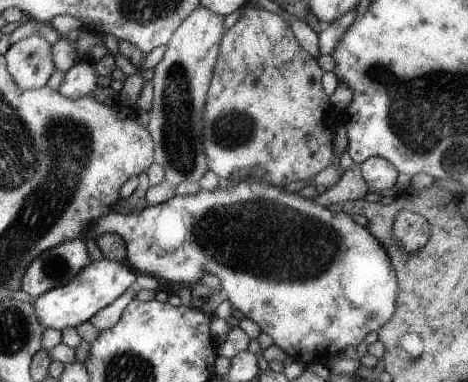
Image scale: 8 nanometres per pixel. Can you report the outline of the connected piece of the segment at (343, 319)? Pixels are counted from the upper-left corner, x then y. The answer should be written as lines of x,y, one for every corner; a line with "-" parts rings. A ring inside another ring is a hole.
249,179
247,181
239,181
232,183
227,187
217,187
212,191
200,190
196,194
177,195
160,203
159,205
146,206
141,213
129,213
129,215
119,214
112,211
105,214
96,221
96,225
92,229
91,235
96,239
104,233
117,234
126,245
128,256
126,263
137,269
137,273
157,277
169,281
171,285
193,285
199,280
203,274
213,274
219,277
221,281
222,291
225,293
225,299
229,299
234,309
238,309
245,315
245,318
251,319
261,327
263,333
267,333
273,343
283,349
291,359
298,359
301,363
316,364
325,362
331,356
344,352
347,347
358,346
371,331
381,329
387,324
393,313
395,313
395,303
399,303
397,297
397,279
395,279
395,271
393,271
391,255
388,253
387,247
374,235
367,231
367,226
361,227
357,225
352,215
347,212
333,212
317,201
309,201
307,197
301,195
291,195
285,193
281,186
271,185
265,181
255,181

